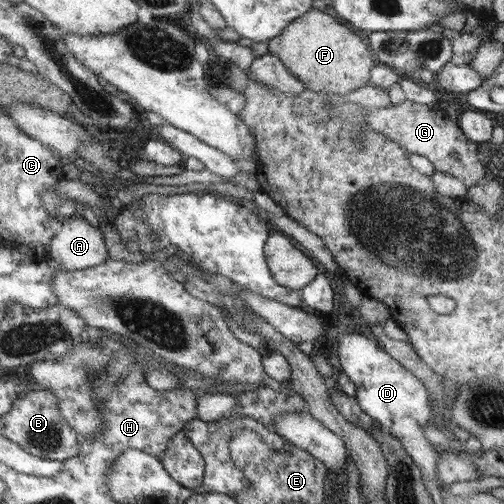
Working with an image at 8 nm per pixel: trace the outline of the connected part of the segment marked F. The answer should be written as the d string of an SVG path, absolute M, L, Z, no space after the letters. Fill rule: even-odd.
M322 9L306 12L295 19L281 36L268 43L270 53L280 58L291 74L306 84L307 90L325 93L324 96L345 96L371 84L372 71L378 63L370 42Z

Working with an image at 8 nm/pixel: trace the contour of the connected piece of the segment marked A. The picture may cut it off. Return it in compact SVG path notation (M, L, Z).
M80 214L68 218L63 222L62 227L55 238L51 241L49 256L56 258L65 270L85 270L89 267L97 266L109 259L107 248L105 248L105 238L101 230L95 228L86 218Z

